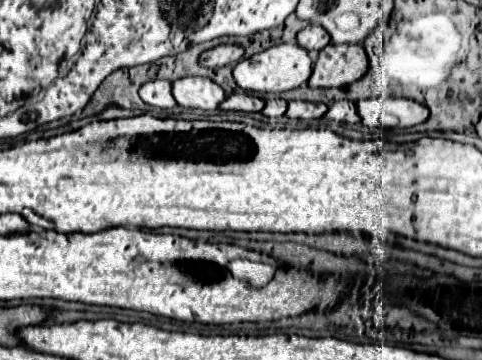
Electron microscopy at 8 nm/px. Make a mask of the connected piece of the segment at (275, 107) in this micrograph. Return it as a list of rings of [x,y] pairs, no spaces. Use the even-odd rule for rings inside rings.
[[[269,98],[261,112],[265,116],[283,116],[285,110],[287,110],[287,102],[283,98]]]

